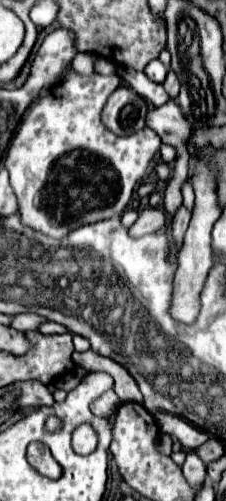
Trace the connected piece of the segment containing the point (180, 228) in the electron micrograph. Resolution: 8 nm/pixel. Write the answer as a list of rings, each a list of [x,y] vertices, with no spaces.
[[[180,206],[174,214],[174,220],[172,220],[172,236],[174,236],[176,244],[182,244],[182,236],[188,228],[188,222],[190,222],[190,210]]]

